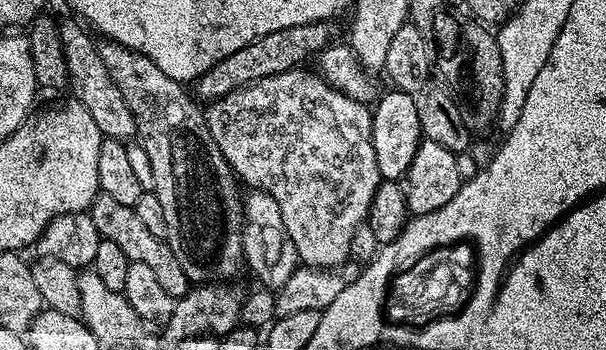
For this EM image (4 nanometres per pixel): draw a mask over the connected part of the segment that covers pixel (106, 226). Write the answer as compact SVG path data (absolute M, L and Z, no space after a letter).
M99 192L92 201L90 216L94 221L94 227L98 227L101 238L118 243L118 247L126 251L129 262L146 263L146 267L154 271L154 276L158 279L158 284L165 289L166 295L177 299L187 295L190 282L186 271L182 271L182 266L178 264L178 259L174 259L174 251L170 251L164 237L152 234L143 225L133 206L120 205L118 199L110 199L110 195Z

